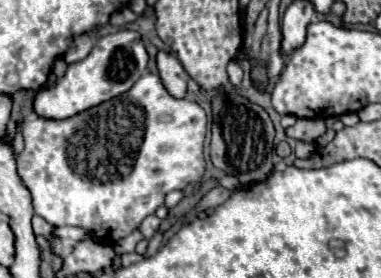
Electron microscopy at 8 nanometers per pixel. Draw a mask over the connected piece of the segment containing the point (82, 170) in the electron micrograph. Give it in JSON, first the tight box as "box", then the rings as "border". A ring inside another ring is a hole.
{"box":[18,75,206,241],"border":[[[158,75],[140,77],[132,89],[98,107],[64,121],[48,121],[42,117],[24,119],[24,151],[18,155],[18,173],[32,193],[34,211],[48,223],[62,227],[84,227],[96,241],[120,241],[136,231],[144,217],[152,215],[168,191],[184,189],[204,175],[204,137],[206,113],[190,99],[168,95]]]}

